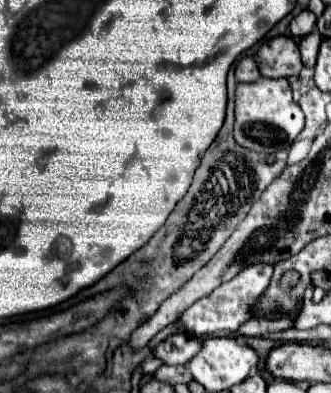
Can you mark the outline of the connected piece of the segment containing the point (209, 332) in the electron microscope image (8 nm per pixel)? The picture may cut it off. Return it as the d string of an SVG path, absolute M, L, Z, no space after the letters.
M252 264L252 266L244 268L240 274L236 274L230 282L224 282L222 286L218 286L212 294L194 302L188 310L184 310L180 320L184 322L186 330L198 338L214 336L216 332L222 332L222 330L236 332L236 328L242 322L250 320L250 306L264 294L264 290L270 284L270 276L272 276L270 264Z

